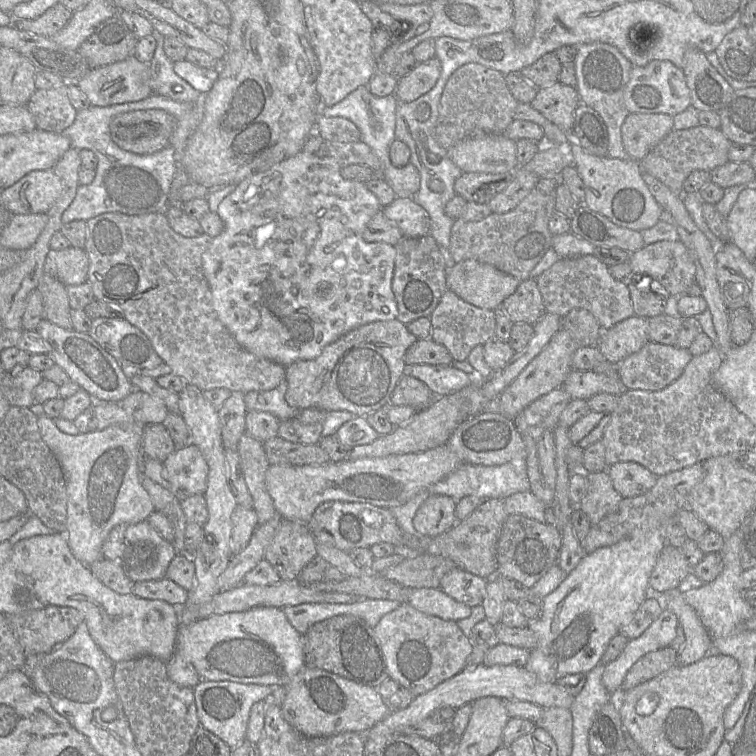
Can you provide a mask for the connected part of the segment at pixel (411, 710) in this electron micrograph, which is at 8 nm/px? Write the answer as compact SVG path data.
M481 663L476 666L466 666L461 672L438 684L428 692L415 696L406 708L389 712L363 736L364 738L376 738L397 734L402 729L430 717L431 713L440 707L449 706L457 709L487 696L495 696L503 700L528 701L542 708L562 707L566 709L571 707L575 698L558 683L541 681L525 667L515 665L486 666Z

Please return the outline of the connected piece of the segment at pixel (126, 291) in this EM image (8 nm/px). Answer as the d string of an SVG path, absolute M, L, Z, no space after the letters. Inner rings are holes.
M109 212L88 220L87 226L84 249L89 258L88 283L95 299L116 307L123 318L140 329L163 362L170 366L172 374L202 391L227 388L243 393L272 390L285 379L283 365L244 349L218 318L203 270L203 254L213 240L210 235L182 236L171 228L164 212L143 215Z

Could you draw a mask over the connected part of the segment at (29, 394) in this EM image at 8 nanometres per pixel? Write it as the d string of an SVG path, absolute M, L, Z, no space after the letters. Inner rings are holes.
M29 366L6 372L1 390L11 406L30 408L34 403L34 389L43 380L42 373Z

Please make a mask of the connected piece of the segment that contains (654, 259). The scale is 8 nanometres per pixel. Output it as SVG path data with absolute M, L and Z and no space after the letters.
M681 240L645 245L628 260L632 272L658 281L672 296L681 296L696 282L696 266Z

